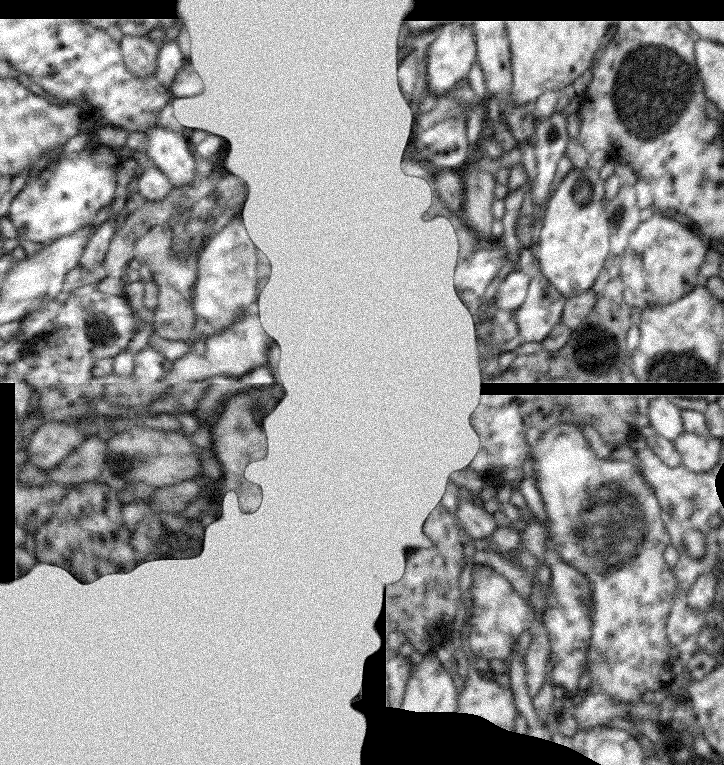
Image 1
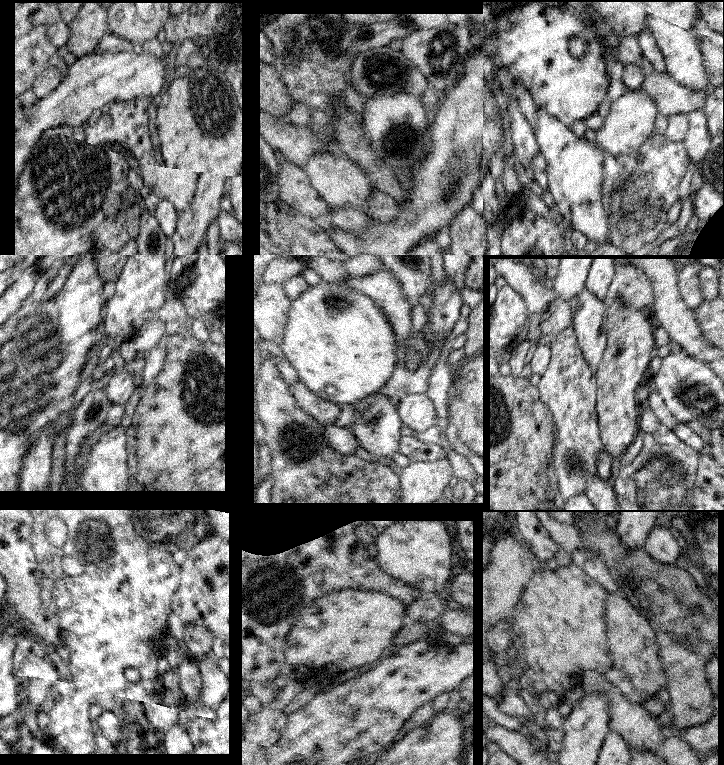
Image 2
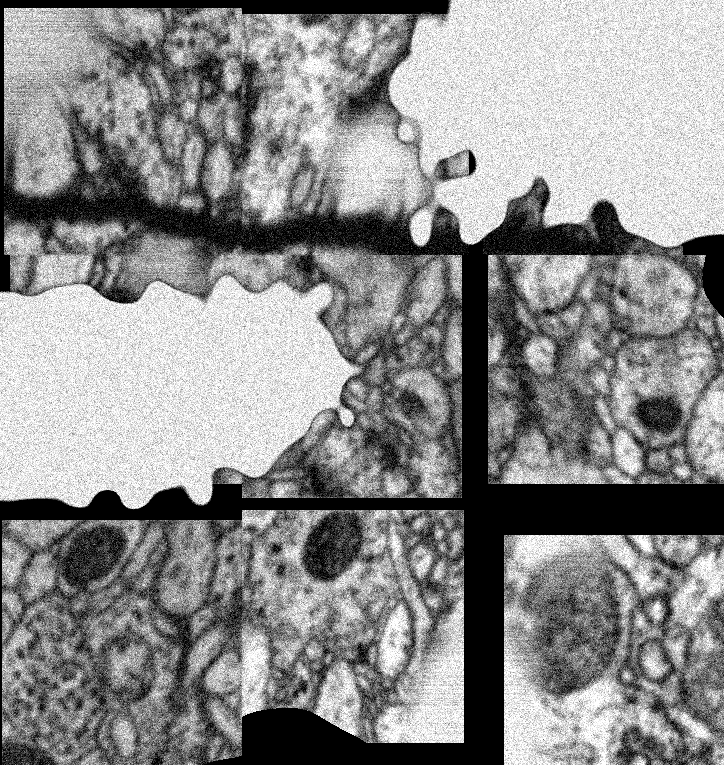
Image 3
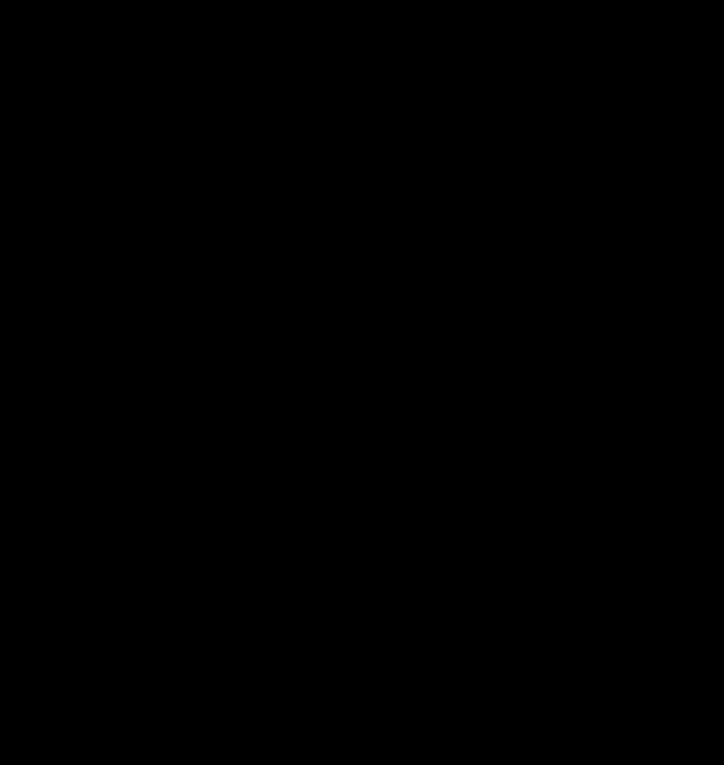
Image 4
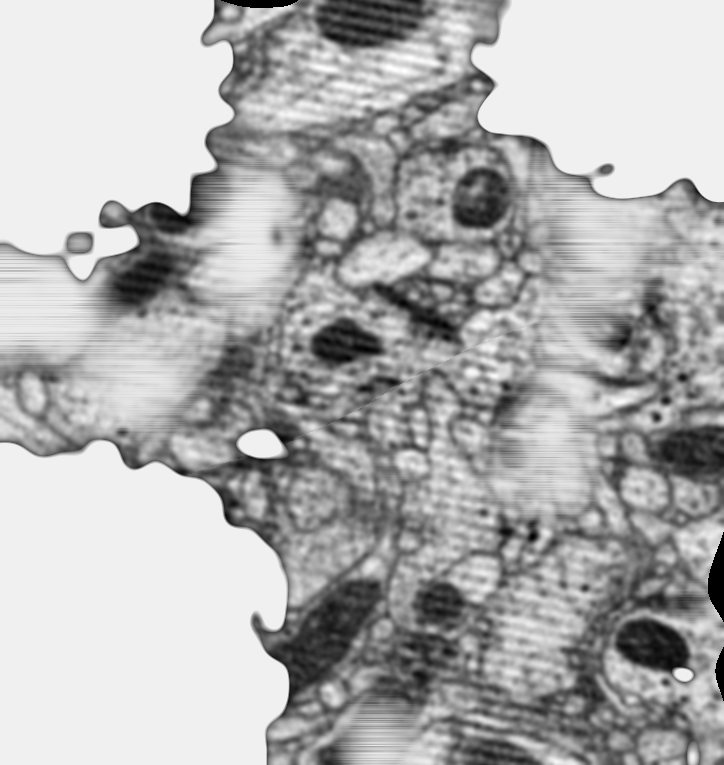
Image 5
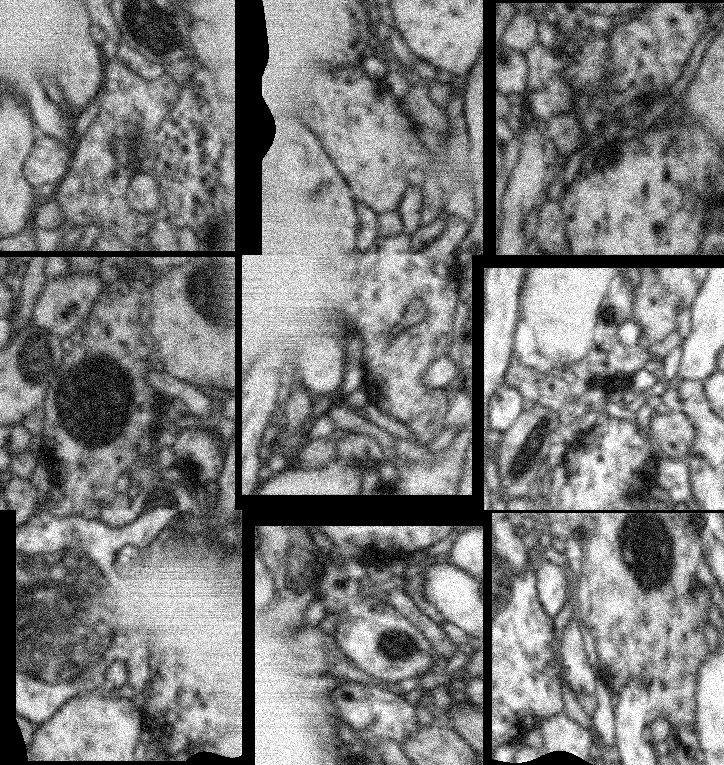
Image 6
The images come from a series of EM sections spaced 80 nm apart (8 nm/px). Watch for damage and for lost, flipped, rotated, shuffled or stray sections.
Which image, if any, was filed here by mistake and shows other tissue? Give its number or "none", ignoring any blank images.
5

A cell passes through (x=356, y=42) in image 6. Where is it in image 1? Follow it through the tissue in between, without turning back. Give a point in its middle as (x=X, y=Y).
(x=662, y=260)

